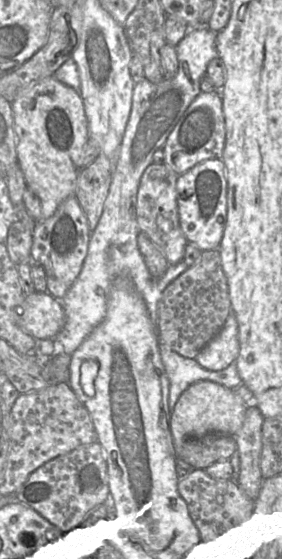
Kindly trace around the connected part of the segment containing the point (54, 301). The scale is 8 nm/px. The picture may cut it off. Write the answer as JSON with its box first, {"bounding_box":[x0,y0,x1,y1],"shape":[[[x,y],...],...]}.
{"bounding_box":[19,292,65,340],"shape":[[[37,292],[26,295],[21,306],[19,325],[37,340],[54,339],[65,324],[61,300],[50,293]]]}

